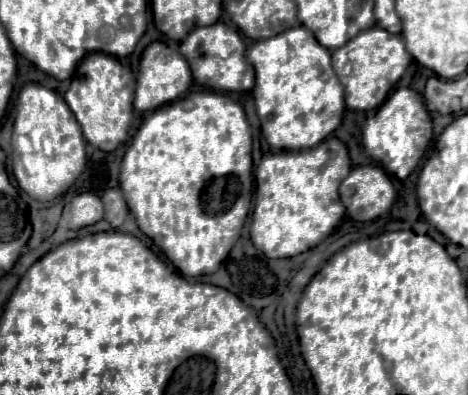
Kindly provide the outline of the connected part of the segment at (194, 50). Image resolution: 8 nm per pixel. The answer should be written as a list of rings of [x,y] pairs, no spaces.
[[[223,22],[195,28],[181,42],[181,54],[187,58],[193,78],[201,86],[213,90],[233,90],[233,92],[247,92],[254,87],[255,70],[251,70],[251,64],[245,60],[245,44],[239,32]]]

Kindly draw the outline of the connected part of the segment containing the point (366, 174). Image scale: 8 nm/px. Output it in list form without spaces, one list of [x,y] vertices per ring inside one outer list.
[[[357,166],[339,186],[341,202],[353,220],[375,220],[385,214],[393,200],[395,190],[381,166]]]

